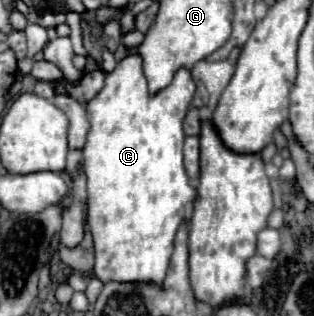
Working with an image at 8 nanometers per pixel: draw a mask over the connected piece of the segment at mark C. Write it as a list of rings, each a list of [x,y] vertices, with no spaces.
[[[127,54],[119,64],[117,68],[107,74],[105,78],[105,86],[103,90],[91,100],[87,102],[87,116],[89,116],[89,134],[87,134],[87,142],[83,146],[83,168],[85,168],[85,174],[87,174],[87,194],[89,194],[89,200],[87,200],[87,206],[89,206],[89,214],[87,214],[87,224],[89,224],[89,230],[91,230],[91,236],[93,236],[93,244],[95,244],[95,266],[93,266],[93,276],[99,278],[101,282],[147,282],[147,284],[155,284],[161,288],[163,284],[163,278],[167,274],[167,266],[169,266],[169,258],[173,254],[173,242],[175,242],[175,234],[179,230],[179,226],[191,218],[191,208],[197,200],[197,190],[189,184],[189,176],[185,172],[185,166],[183,166],[183,142],[185,142],[185,134],[183,134],[183,118],[189,110],[189,104],[191,104],[191,98],[195,94],[195,82],[191,78],[191,72],[189,70],[179,70],[173,78],[173,82],[163,88],[155,98],[149,96],[147,92],[147,80],[143,76],[143,68],[141,68],[141,58],[137,54]]]

